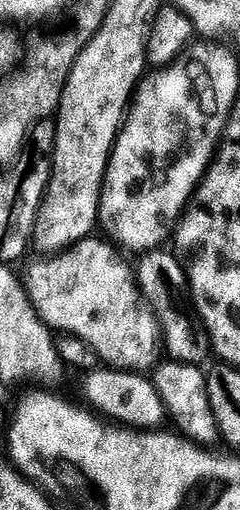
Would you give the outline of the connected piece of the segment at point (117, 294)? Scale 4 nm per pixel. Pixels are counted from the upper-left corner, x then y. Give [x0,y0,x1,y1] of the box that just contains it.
[24,238,164,373]

